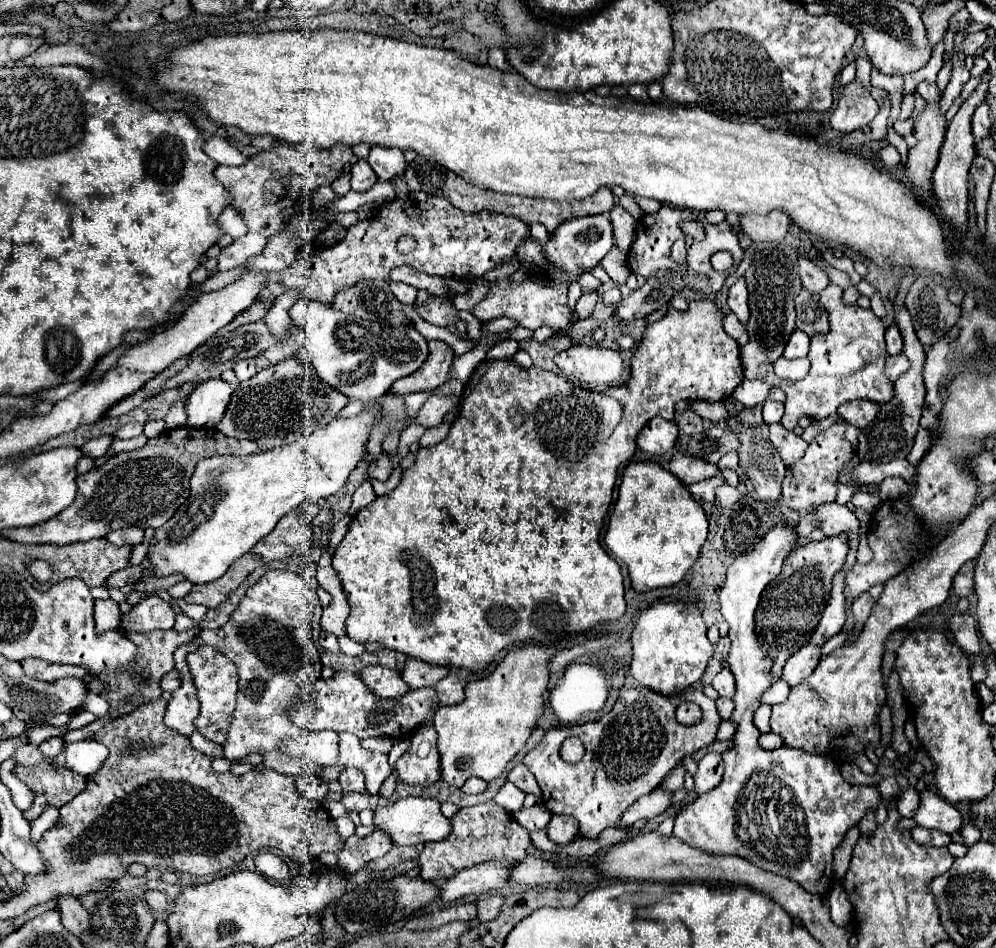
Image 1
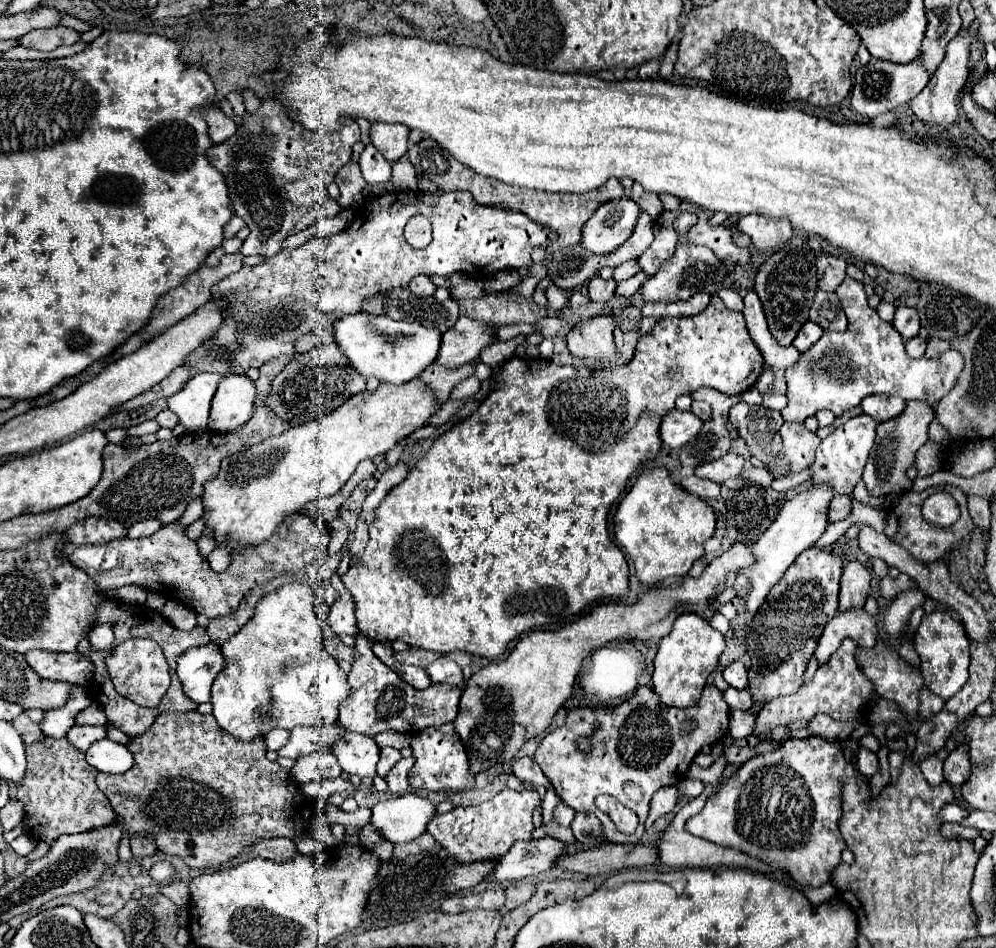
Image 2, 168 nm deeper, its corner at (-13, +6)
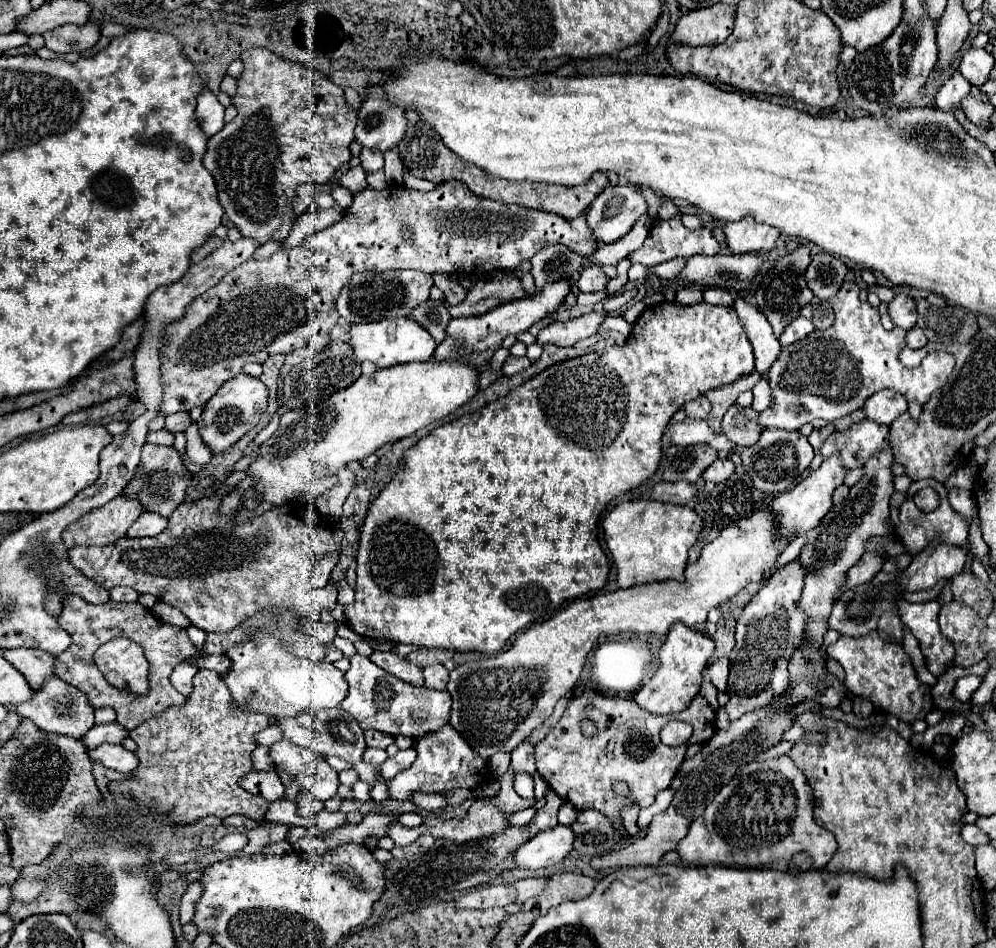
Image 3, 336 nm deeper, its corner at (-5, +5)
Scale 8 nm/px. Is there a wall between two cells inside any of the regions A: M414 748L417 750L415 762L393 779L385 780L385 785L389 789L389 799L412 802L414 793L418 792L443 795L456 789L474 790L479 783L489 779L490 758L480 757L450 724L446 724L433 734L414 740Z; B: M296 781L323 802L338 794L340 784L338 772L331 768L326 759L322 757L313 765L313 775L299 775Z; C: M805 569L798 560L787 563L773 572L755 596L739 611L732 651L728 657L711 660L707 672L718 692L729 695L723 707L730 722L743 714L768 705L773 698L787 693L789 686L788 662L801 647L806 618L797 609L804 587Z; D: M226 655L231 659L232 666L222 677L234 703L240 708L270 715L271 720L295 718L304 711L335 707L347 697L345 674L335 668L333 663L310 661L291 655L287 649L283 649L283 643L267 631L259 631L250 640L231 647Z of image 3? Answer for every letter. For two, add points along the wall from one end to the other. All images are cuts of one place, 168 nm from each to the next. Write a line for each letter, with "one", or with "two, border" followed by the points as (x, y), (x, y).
A: one
B: one
C: two, border (728, 657), (729, 666), (726, 691)
D: one

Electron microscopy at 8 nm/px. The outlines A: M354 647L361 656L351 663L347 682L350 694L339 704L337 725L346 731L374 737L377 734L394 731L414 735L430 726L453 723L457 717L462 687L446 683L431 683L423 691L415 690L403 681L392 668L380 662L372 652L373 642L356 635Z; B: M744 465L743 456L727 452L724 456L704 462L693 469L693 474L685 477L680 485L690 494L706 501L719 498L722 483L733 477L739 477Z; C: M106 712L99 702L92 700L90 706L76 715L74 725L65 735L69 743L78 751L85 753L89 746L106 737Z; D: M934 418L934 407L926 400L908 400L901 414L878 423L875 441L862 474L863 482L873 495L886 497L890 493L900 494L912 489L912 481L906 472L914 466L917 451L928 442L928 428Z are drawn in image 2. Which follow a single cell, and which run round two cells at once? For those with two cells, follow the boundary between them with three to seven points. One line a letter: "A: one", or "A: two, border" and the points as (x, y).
A: one
B: two, border (693, 474), (701, 478), (712, 479), (721, 484)
C: two, border (74, 725), (98, 724), (103, 726)
D: one

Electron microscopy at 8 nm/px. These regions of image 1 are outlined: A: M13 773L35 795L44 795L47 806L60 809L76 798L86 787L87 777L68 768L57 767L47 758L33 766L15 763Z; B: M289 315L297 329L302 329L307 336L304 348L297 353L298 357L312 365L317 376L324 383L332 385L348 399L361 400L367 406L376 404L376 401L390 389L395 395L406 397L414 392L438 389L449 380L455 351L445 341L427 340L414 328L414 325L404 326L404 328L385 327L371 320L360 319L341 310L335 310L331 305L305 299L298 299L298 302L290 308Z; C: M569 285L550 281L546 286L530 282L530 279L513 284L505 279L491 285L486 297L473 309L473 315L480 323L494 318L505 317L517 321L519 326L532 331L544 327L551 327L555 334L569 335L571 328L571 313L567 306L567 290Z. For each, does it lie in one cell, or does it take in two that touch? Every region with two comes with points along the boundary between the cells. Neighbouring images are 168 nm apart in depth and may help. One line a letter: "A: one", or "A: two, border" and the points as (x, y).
A: one
B: two, border (427, 340), (428, 353), (421, 366), (410, 374), (399, 378), (391, 388)
C: one

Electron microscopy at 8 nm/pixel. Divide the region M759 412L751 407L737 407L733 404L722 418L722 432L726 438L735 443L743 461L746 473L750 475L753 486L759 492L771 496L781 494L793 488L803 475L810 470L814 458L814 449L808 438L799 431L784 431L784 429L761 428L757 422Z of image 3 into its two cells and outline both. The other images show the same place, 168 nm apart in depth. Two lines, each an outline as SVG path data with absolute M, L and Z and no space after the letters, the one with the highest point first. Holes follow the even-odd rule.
M733 404L722 418L722 432L735 443L737 450L757 443L763 428L757 422L759 412L751 407L737 407Z
M763 428L757 443L737 451L743 461L741 464L745 466L746 473L750 475L753 486L759 492L771 496L793 488L799 479L808 473L814 458L814 449L807 437L799 431L784 431L784 429L776 428Z

